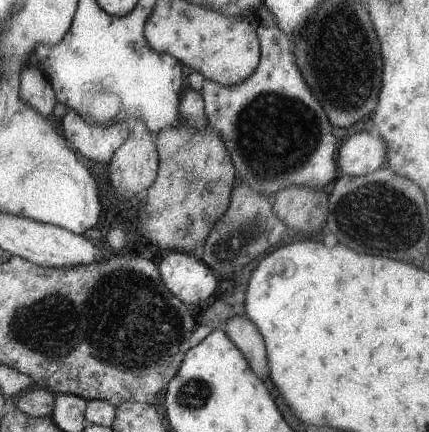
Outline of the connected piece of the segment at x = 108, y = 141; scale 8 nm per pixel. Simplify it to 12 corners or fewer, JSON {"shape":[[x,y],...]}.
{"shape":[[67,109],[60,127],[76,153],[106,163],[129,136],[130,125],[86,124]]}

